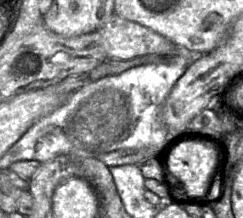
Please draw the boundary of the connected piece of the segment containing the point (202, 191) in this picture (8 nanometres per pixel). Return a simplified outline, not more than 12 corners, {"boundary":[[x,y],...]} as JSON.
{"boundary":[[204,140],[179,144],[170,171],[188,195],[205,197],[221,148]]}

